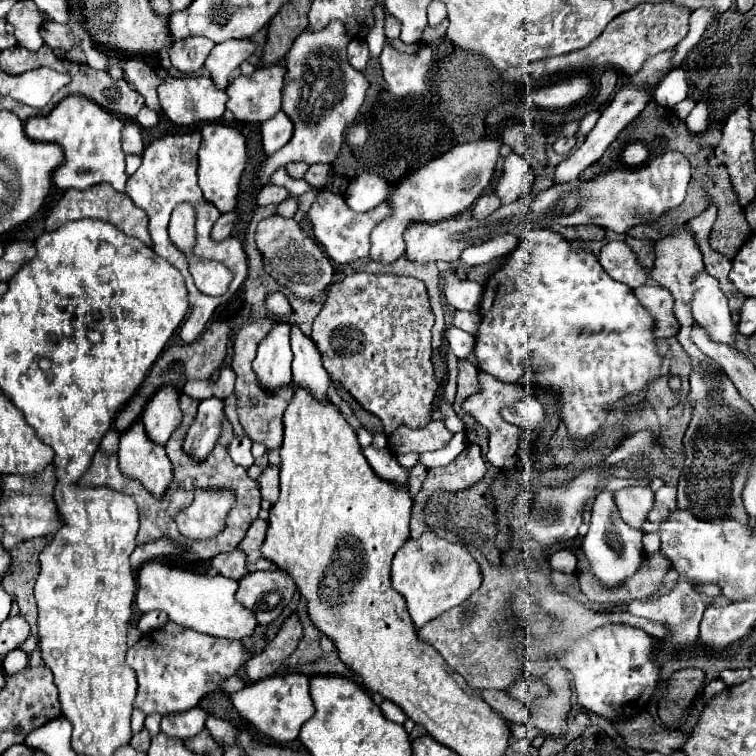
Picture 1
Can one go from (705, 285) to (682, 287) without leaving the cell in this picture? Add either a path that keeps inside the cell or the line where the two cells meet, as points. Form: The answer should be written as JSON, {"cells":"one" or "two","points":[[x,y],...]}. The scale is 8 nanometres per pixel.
{"cells":"two","points":[[694,322],[691,310],[691,302],[695,291],[695,287],[693,286],[693,276],[697,272],[705,270]]}

